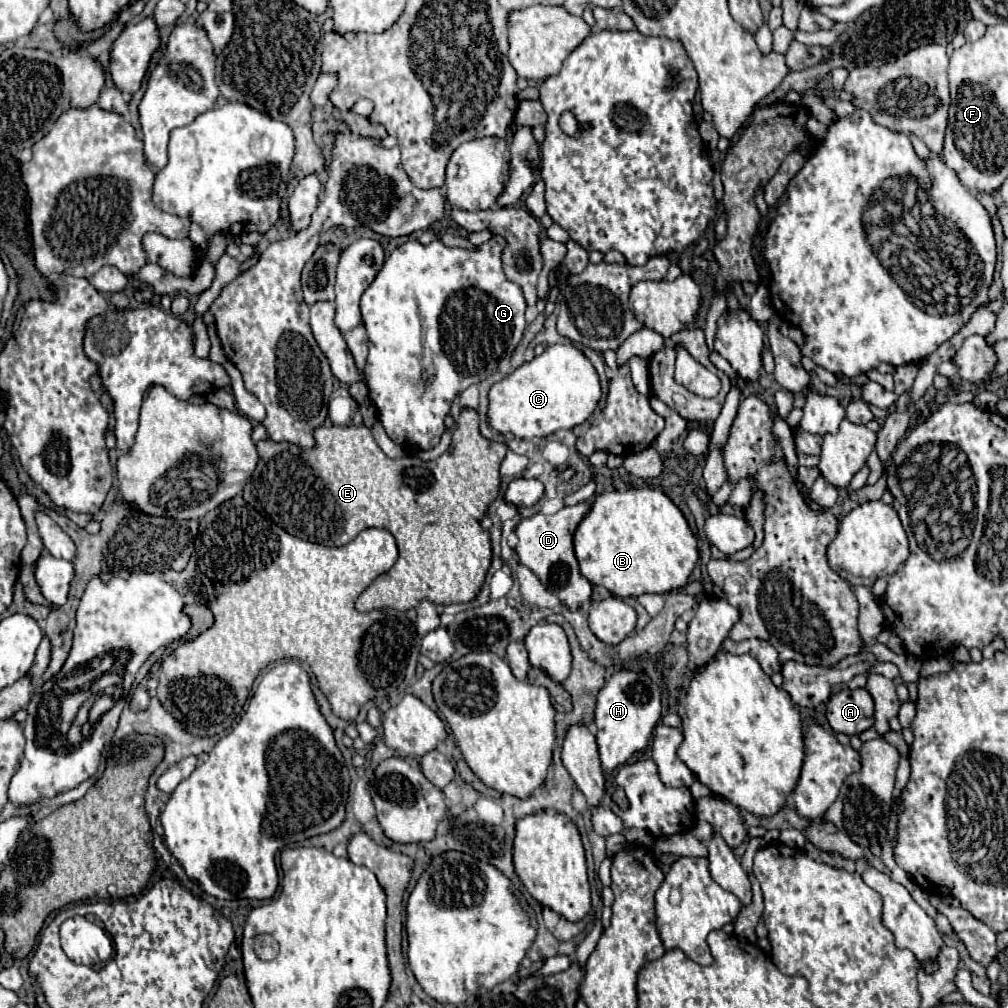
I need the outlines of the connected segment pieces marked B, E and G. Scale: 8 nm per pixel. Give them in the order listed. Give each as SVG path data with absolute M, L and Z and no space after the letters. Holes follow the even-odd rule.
M660 489L610 491L594 497L590 511L574 531L574 551L580 573L592 583L606 587L616 597L638 597L642 593L668 593L686 585L696 561L698 543L682 511Z
M462 409L460 413L460 419L452 431L452 443L450 443L450 451L444 451L438 459L434 461L420 461L418 457L400 457L400 459L390 459L374 441L372 433L368 427L356 427L356 425L350 425L350 427L338 427L338 425L332 425L332 427L316 427L314 429L314 439L316 439L316 445L312 449L300 449L292 443L276 443L272 439L264 439L264 441L258 441L256 447L258 447L258 455L260 455L260 461L258 461L258 467L256 471L252 473L252 479L250 483L244 485L244 499L256 509L260 511L262 515L270 517L278 527L282 527L284 531L288 531L290 535L294 537L300 537L300 539L306 539L306 541L312 541L312 543L320 543L320 545L346 545L348 541L352 541L362 529L366 527L382 527L382 529L388 529L394 537L396 537L396 545L398 545L398 559L392 568L380 575L358 599L356 599L356 609L358 611L372 611L372 609L384 609L384 607L392 607L392 609L398 609L398 611L408 611L408 609L414 609L420 599L428 599L436 605L448 605L448 603L466 603L466 601L472 601L482 583L484 583L484 577L486 577L486 571L490 567L490 559L492 559L492 547L490 547L490 533L484 531L480 527L480 519L484 517L488 505L496 499L498 495L498 487L500 487L500 463L506 455L506 445L504 443L498 443L498 441L490 441L486 437L480 435L480 429L478 429L478 413L474 409Z
M492 235L490 241L482 243L480 247L476 249L450 249L446 247L444 243L440 243L440 239L434 239L430 241L428 245L422 245L414 239L410 239L408 243L396 247L390 257L386 257L384 261L384 267L380 269L380 273L376 275L376 279L370 283L370 287L364 291L362 295L362 301L360 301L360 309L362 309L362 323L366 327L366 333L368 333L368 361L366 361L366 381L368 381L368 389L370 389L370 399L372 403L376 405L378 409L378 419L380 423L384 425L388 437L396 443L396 445L402 445L402 447L416 447L416 449L422 449L422 451L428 451L436 445L436 435L438 435L438 441L444 433L444 419L450 411L450 403L454 397L458 397L464 389L468 389L470 385L474 383L480 383L482 379L486 379L488 375L492 375L496 369L498 369L498 363L500 359L504 357L504 349L508 353L514 351L514 347L518 345L518 341L522 339L522 333L526 329L526 319L524 319L524 311L526 311L526 301L524 301L524 295L522 295L522 289L516 285L516 283L510 283L506 277L504 277L504 271L502 271L502 249L506 247L506 241L500 237L500 235ZM446 303L452 303L452 323L442 323L442 315L448 315L444 313L444 305ZM438 379L438 395L434 397L434 391L428 391L428 381L436 381Z

